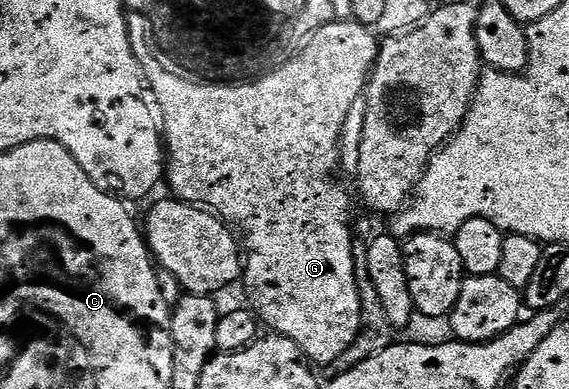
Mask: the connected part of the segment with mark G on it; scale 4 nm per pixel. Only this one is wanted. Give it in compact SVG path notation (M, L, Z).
M335 20L329 22L324 28L317 30L314 35L309 39L310 42L303 50L299 49L293 57L290 58L290 69L280 70L279 74L274 74L274 78L263 80L258 82L258 86L241 86L240 88L220 88L219 86L190 86L190 82L182 82L178 78L170 78L170 74L154 74L153 86L158 86L158 94L153 98L162 98L162 104L158 107L160 111L160 122L164 127L164 146L168 151L168 161L164 166L164 178L172 189L173 197L183 202L193 202L195 206L201 206L203 208L209 208L211 211L217 212L227 223L233 224L235 227L243 226L246 229L246 242L244 238L244 246L250 249L250 255L247 253L244 258L244 281L247 289L249 290L249 297L256 303L256 313L263 323L266 322L271 326L275 335L291 338L303 352L303 355L311 363L319 362L322 368L329 367L330 363L335 362L337 358L344 352L348 352L348 348L357 340L358 335L362 332L362 305L360 304L360 292L358 291L358 271L356 269L356 259L354 256L354 243L356 241L355 235L350 235L350 194L341 186L340 183L334 179L334 169L338 166L338 145L342 142L342 129L346 126L346 121L350 118L350 109L358 102L358 97L365 95L368 90L368 83L370 81L370 75L377 63L378 52L380 49L380 38L374 35L375 31L371 27L366 26L363 22L356 22L353 20L339 21Z

